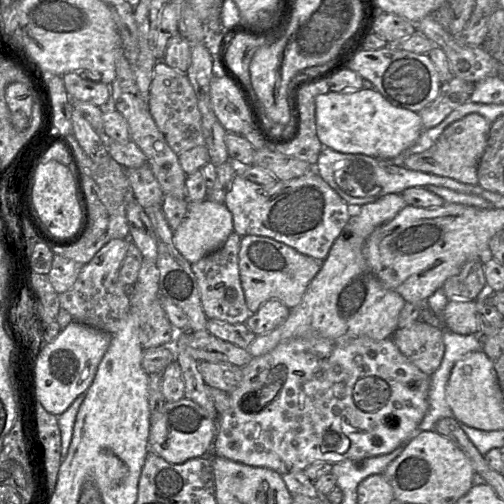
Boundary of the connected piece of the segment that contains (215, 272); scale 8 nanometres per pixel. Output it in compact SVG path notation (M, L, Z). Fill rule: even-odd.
M232 232L221 248L192 263L202 307L208 319L239 324L245 323L251 315L246 304L239 273L238 255L241 238L239 234Z

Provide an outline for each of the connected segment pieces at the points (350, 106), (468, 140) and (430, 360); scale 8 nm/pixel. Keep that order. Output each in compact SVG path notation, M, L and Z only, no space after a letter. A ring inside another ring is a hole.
M376 89L329 91L315 99L317 136L323 147L344 154L390 160L412 146L423 132L419 114L393 106Z
M478 114L467 115L447 126L428 150L409 156L404 161L403 167L450 178L464 184L476 185L477 166L485 149L490 125L489 121Z
M422 320L398 328L391 337L400 352L422 372L431 376L444 355L443 331Z

